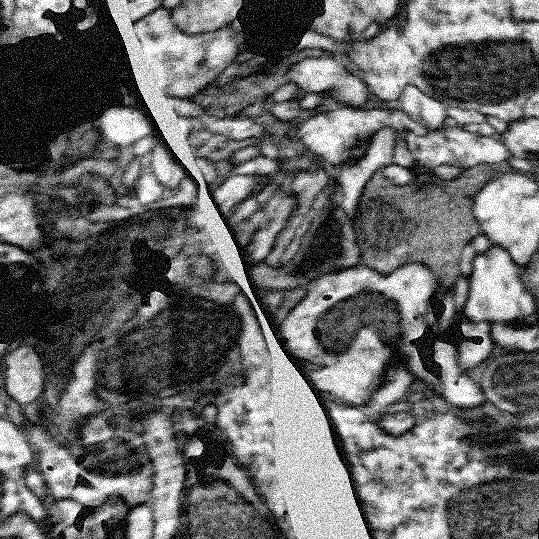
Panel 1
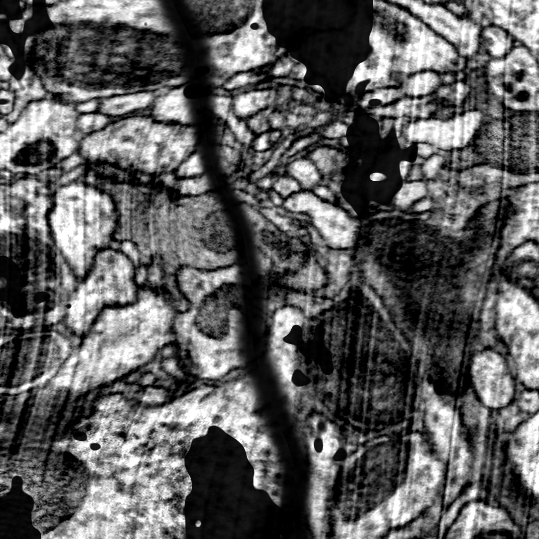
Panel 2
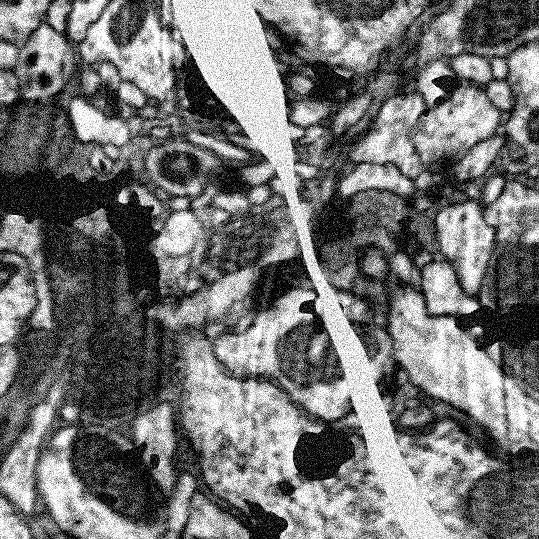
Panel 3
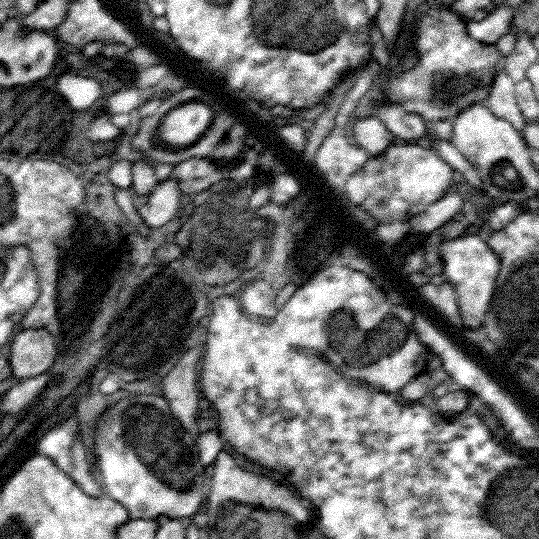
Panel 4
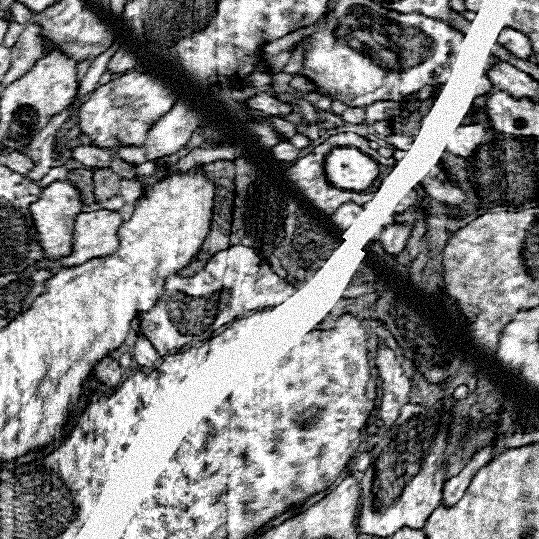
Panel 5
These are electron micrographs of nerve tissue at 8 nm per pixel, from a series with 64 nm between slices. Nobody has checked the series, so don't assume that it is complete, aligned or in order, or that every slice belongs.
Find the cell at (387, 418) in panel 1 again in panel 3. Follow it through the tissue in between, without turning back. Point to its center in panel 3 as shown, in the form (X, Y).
(415, 418)

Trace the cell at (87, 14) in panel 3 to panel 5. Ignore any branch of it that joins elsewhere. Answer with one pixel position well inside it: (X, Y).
(519, 84)

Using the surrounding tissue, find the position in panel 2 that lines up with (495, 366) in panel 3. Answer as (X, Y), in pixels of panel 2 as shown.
(65, 356)

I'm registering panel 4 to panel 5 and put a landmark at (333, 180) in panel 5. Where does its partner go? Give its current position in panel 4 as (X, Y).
(203, 136)

